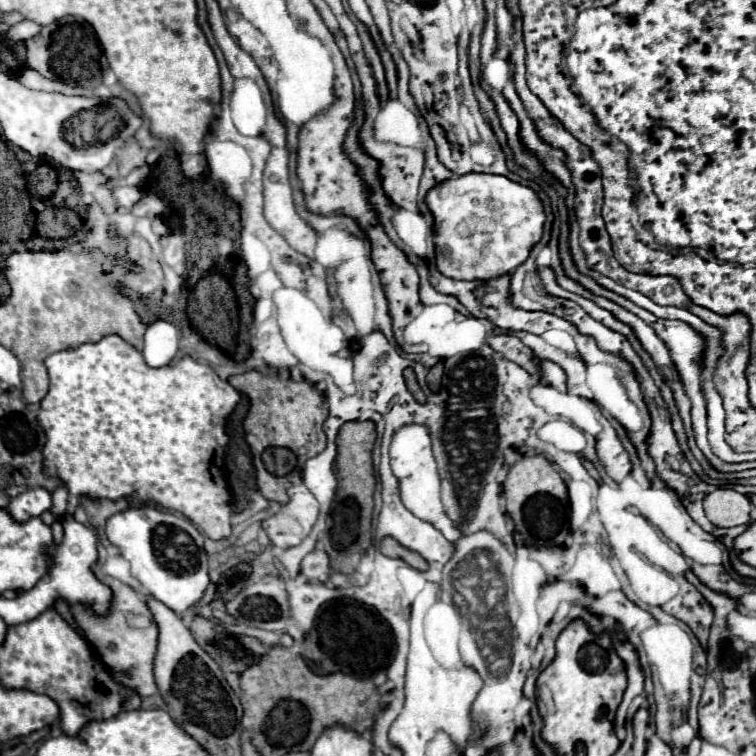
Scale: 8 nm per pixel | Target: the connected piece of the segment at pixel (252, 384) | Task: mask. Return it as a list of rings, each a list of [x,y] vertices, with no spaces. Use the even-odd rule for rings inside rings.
[[[245,372],[245,374],[237,374],[231,376],[227,380],[235,390],[245,392],[251,400],[251,410],[243,422],[243,430],[245,430],[245,440],[253,452],[253,462],[257,468],[257,486],[259,492],[273,502],[287,502],[287,486],[289,480],[287,478],[277,478],[273,474],[269,474],[263,468],[261,462],[261,454],[265,448],[269,446],[283,446],[289,448],[297,458],[299,458],[299,466],[311,458],[317,456],[323,448],[325,448],[325,432],[323,432],[323,422],[329,414],[325,396],[317,392],[315,384],[301,380],[279,380],[279,378],[267,378],[261,372]]]

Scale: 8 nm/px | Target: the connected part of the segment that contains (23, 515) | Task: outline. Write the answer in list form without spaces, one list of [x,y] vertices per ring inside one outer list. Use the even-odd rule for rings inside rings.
[[[29,488],[27,492],[11,500],[7,510],[17,522],[25,522],[33,516],[41,516],[43,512],[51,510],[51,492],[45,488]]]

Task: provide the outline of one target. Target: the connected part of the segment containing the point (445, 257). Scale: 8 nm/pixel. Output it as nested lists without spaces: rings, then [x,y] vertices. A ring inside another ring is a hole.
[[[495,174],[453,176],[427,194],[435,216],[437,268],[455,280],[491,280],[509,274],[527,260],[543,236],[545,210],[541,198],[523,184]]]

